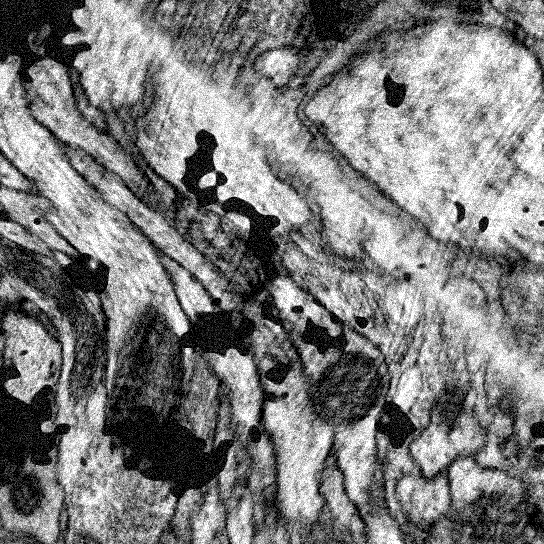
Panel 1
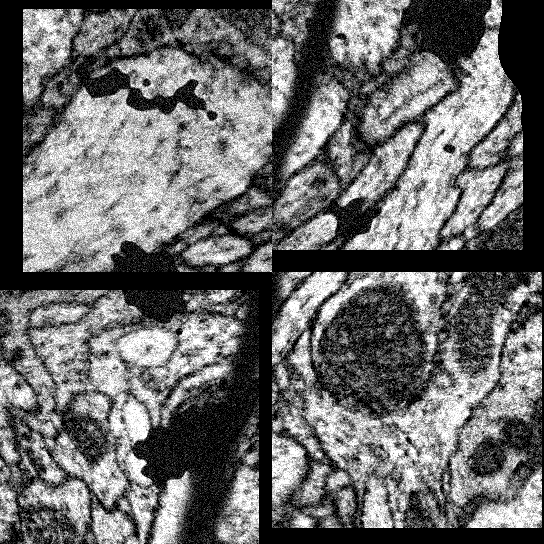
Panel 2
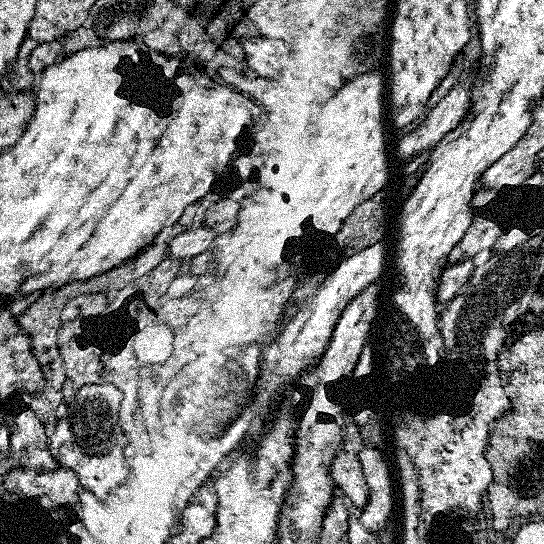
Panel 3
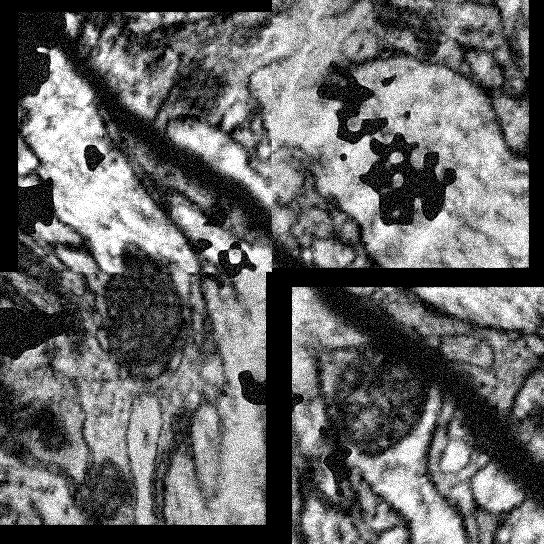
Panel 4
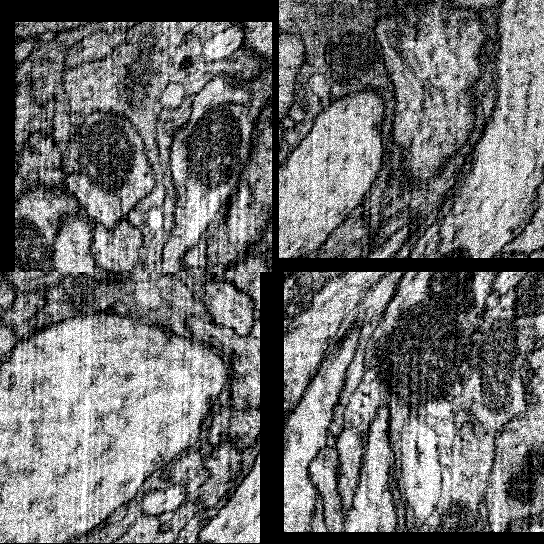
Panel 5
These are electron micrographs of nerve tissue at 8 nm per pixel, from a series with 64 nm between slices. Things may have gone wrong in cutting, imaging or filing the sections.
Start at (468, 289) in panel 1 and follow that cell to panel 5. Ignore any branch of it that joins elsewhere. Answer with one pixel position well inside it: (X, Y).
(97, 46)

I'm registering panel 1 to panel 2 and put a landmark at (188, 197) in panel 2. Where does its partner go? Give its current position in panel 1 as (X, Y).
(390, 168)

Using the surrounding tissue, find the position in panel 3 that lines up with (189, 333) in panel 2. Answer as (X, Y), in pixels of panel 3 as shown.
(184, 321)

